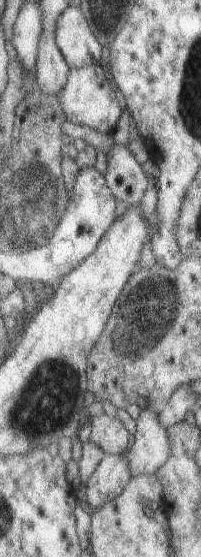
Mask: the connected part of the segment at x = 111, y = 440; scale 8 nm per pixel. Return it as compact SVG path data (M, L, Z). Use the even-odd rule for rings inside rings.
M104 413L96 416L92 424L94 432L91 440L100 444L109 454L127 454L130 451L134 435L118 416Z

